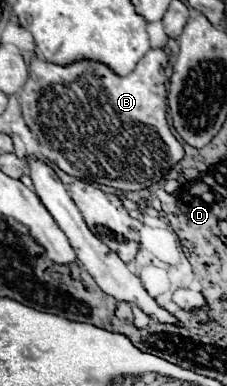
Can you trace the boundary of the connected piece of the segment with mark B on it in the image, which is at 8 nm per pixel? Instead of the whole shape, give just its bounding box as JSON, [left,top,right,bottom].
[19,48,185,190]

